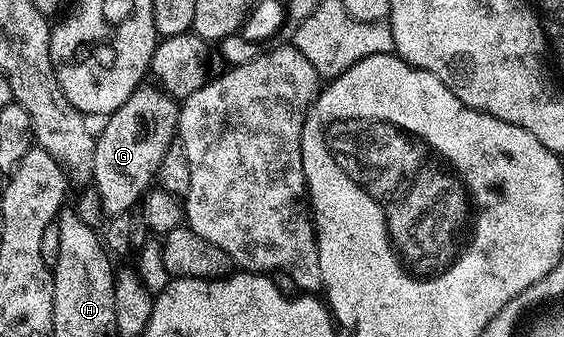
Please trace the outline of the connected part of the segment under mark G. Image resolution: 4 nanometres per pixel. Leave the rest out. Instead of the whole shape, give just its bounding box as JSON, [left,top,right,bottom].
[92,85,179,216]

